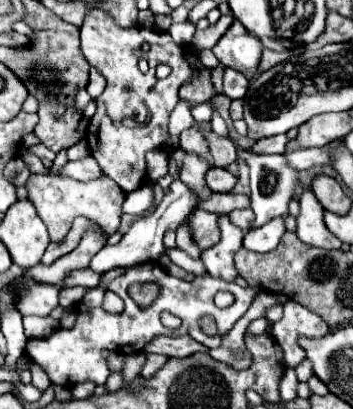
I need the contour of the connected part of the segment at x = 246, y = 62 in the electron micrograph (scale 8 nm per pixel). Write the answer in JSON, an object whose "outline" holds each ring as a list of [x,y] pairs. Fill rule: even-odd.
{"outline":[[[234,21],[226,35],[212,47],[212,53],[224,67],[236,69],[244,73],[246,79],[252,79],[258,71],[262,49],[260,39],[250,35],[238,21]]]}

